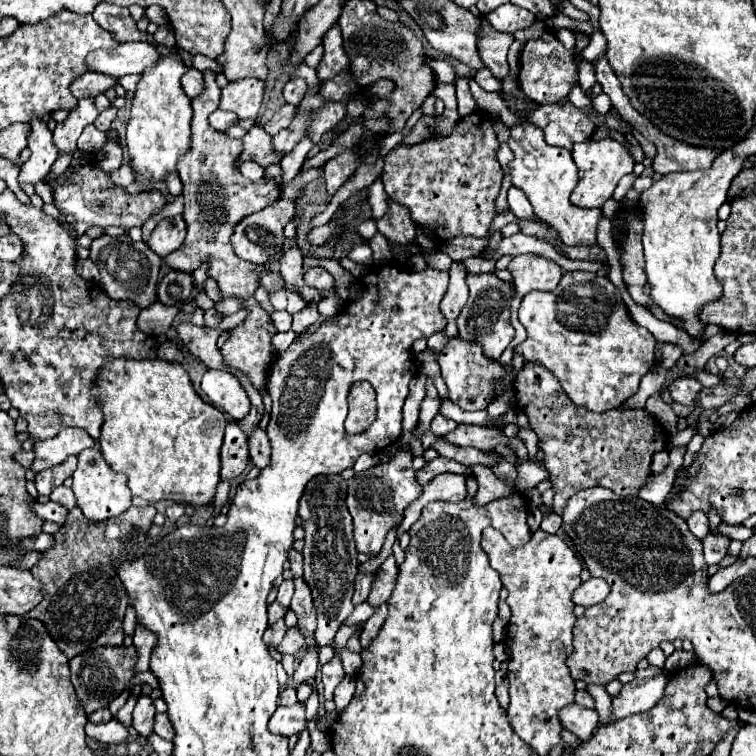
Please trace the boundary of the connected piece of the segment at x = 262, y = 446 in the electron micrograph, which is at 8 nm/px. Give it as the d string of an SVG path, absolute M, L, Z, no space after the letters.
M259 426L253 428L253 432L249 434L249 454L255 466L265 468L270 462L271 446L267 432L261 430Z

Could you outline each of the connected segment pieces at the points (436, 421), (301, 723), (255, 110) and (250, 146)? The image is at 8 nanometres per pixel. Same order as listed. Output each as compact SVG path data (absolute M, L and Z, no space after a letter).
M437 414L437 416L433 418L433 422L431 422L431 430L435 432L435 436L445 436L445 434L453 432L455 426L457 426L457 424L455 424L453 420L445 418L443 414Z
M299 702L291 708L277 706L277 710L273 712L273 716L269 720L269 730L273 734L281 734L281 736L301 734L303 728L305 728L305 706Z
M262 80L231 82L221 92L221 110L231 110L239 119L256 119L261 108L265 83Z
M257 124L243 136L243 152L235 160L235 170L247 160L255 160L263 168L281 160L281 154L271 154L271 136Z

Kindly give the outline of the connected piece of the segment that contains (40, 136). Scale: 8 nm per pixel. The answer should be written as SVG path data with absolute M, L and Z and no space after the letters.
M31 120L31 134L29 134L29 148L31 158L21 164L19 172L19 186L23 184L37 184L45 178L45 174L51 170L55 156L55 146L51 144L51 130L41 120Z

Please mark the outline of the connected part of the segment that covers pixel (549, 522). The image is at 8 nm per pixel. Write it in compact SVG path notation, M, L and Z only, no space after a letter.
M555 512L547 514L547 516L543 518L543 522L541 522L541 530L551 532L551 534L557 534L557 530L559 530L559 528L561 528L561 516L559 516L559 514L555 514Z

